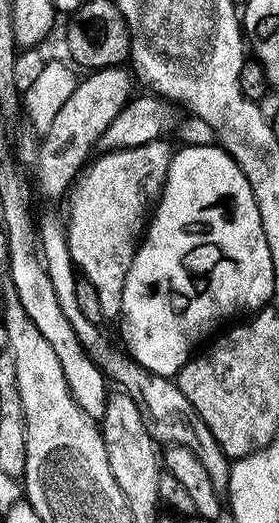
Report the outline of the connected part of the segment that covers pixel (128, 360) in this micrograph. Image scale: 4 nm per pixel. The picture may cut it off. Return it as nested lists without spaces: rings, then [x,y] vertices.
[[[47,213],[43,217],[40,216],[37,223],[37,239],[41,259],[46,267],[46,273],[49,275],[49,281],[53,283],[53,291],[58,298],[61,311],[72,324],[74,333],[81,345],[85,347],[87,354],[98,363],[104,376],[112,382],[123,382],[125,371],[129,371],[130,377],[139,386],[137,395],[143,406],[151,437],[161,445],[184,445],[193,450],[201,459],[201,463],[206,469],[206,476],[213,483],[213,489],[221,497],[226,496],[231,474],[230,458],[220,447],[219,440],[213,435],[208,425],[201,419],[201,415],[193,407],[193,403],[189,402],[172,378],[159,376],[139,367],[126,350],[117,349],[110,337],[85,315],[77,293],[79,277],[75,265],[72,263],[72,257],[69,255],[66,230],[59,227],[53,214]]]

